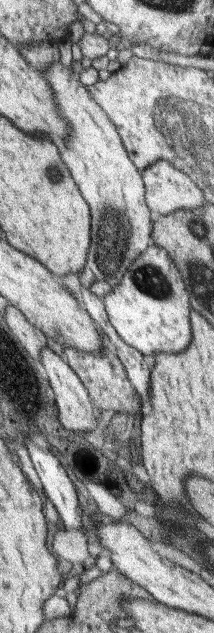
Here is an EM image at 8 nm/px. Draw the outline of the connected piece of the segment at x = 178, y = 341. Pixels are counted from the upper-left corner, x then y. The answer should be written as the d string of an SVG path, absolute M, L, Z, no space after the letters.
M154 243L132 261L116 288L104 298L104 306L120 338L143 355L179 353L192 340L188 291L169 253Z

